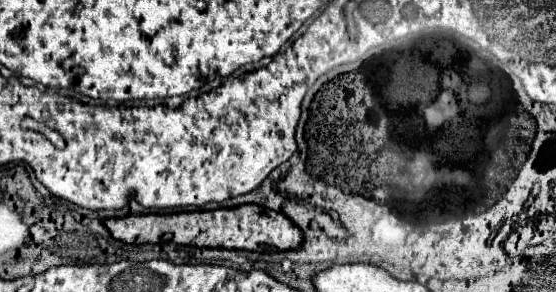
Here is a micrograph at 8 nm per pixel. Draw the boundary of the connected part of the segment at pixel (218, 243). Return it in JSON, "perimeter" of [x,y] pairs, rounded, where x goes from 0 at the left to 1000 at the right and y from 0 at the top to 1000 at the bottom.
{"perimeter":[[[441,699],[426,712],[394,719],[351,719],[351,726],[315,726],[315,733],[243,733],[225,747],[192,747],[185,767],[196,781],[203,815],[232,836],[286,829],[293,815],[315,836],[344,836],[362,849],[433,849],[451,863],[484,856],[523,856],[541,842],[541,788],[523,767],[523,753],[491,719],[469,712],[462,699]]]}

